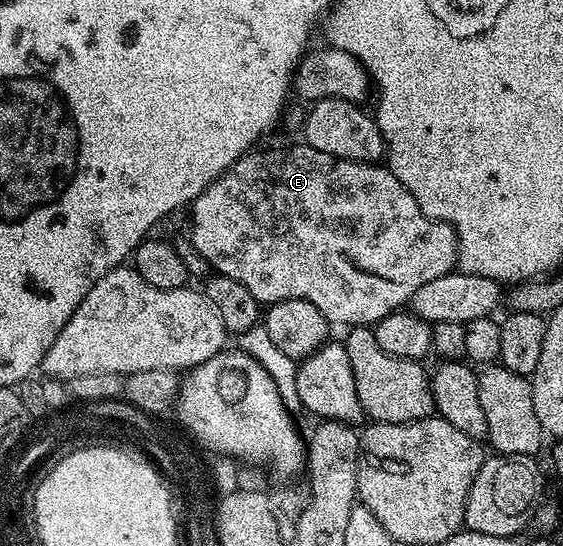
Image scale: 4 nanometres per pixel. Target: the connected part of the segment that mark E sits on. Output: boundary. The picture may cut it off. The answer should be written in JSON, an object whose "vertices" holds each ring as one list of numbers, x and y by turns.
{"vertices":[[308,145,301,147,273,147,270,151,254,149,243,156,231,169,227,169,212,183,199,193,199,197,191,204,193,211,193,235,191,242,209,262,210,268,218,275,234,278,254,294,261,305,278,303,284,299,302,299,311,301,327,317,330,324,345,323,354,327,364,327,378,323,393,311,400,311,412,300,415,292,427,285,427,281,435,281,435,277,450,274,457,267,457,234,450,223,427,217,423,209,411,197,411,193,395,177,388,166,377,163,360,163,349,159,340,159,331,153,319,153,319,149]]}

